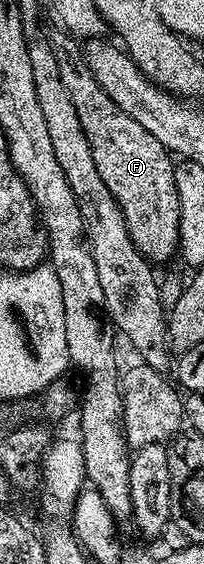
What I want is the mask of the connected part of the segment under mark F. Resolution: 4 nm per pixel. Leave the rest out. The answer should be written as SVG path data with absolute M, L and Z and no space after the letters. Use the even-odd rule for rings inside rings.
M63 31L51 33L50 39L54 58L58 60L58 75L62 78L62 87L70 94L70 102L74 102L74 111L78 113L78 122L82 122L82 130L86 130L86 138L90 142L90 154L94 154L94 162L98 166L98 175L110 194L114 194L118 206L122 210L122 218L126 218L126 230L130 230L130 238L134 246L149 262L168 260L177 255L180 246L180 203L176 190L176 174L173 157L150 134L150 130L142 130L126 110L122 110L108 97L106 90L98 86L94 74L88 69L84 60L83 47L71 35Z

